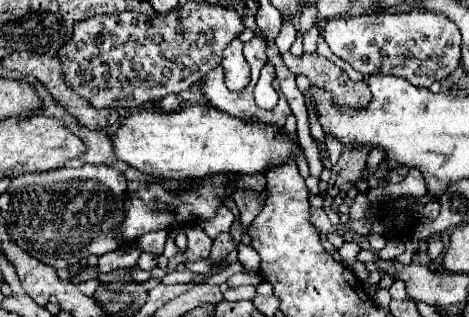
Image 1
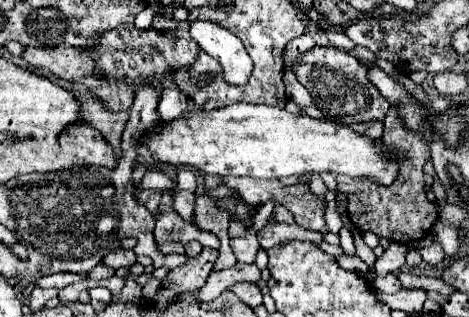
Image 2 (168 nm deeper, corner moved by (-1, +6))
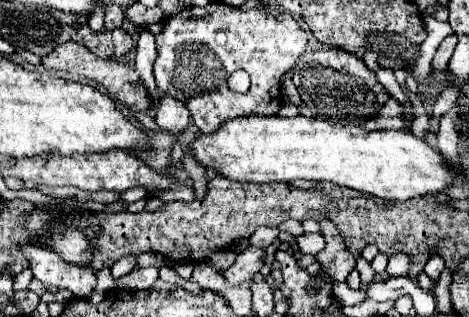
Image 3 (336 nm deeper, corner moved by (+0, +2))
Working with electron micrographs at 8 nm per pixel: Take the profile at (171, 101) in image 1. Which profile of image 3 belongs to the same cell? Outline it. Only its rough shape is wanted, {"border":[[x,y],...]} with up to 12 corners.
{"border":[[164,96],[156,124],[178,136],[190,124],[188,108]]}

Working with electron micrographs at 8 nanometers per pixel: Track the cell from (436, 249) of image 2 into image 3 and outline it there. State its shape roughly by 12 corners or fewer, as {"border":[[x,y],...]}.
{"border":[[432,256],[424,272],[432,282],[438,282],[444,260]]}

